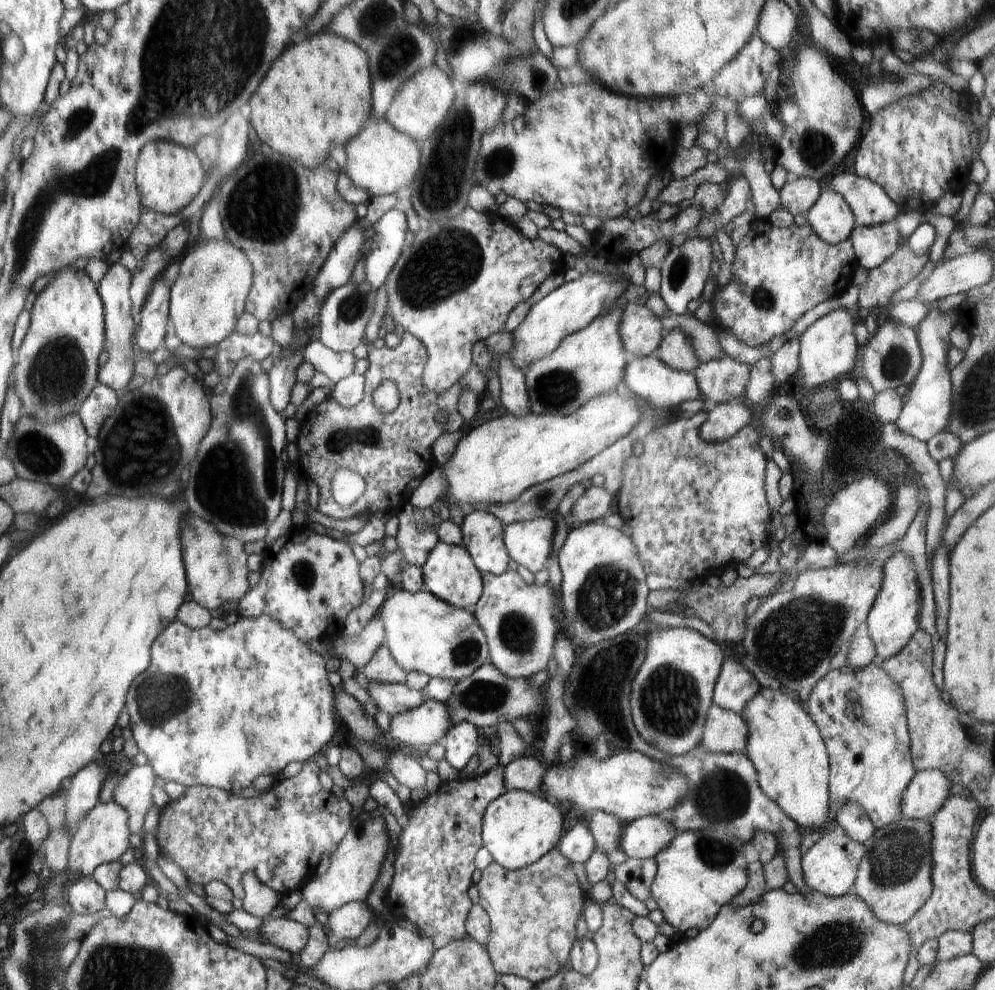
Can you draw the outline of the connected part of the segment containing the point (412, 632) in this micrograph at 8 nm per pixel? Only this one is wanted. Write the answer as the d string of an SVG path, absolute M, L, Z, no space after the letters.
M398 590L387 597L378 614L384 628L383 646L406 674L422 672L429 678L458 682L490 662L484 634L472 611L451 606L430 592Z

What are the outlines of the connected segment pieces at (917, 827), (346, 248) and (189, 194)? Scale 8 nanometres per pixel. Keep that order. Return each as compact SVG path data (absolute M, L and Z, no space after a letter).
M901 814L896 821L886 827L876 829L871 841L867 841L863 845L867 848L867 852L860 860L853 885L853 893L872 910L872 913L880 921L904 927L907 921L932 895L932 840L931 820L912 819Z
M358 223L338 240L319 274L314 278L311 292L320 306L335 289L350 281L350 276L359 262L358 258L361 258L365 229L360 229Z
M166 140L148 142L135 166L135 182L142 195L142 206L166 215L176 215L188 206L200 193L206 176L194 149Z

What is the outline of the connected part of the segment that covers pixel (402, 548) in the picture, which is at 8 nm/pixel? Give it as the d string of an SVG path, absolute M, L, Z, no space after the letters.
M409 501L397 514L400 528L396 541L398 541L398 550L407 565L415 565L423 569L430 552L439 544L439 539L436 528L428 527L422 530L417 525L414 510Z

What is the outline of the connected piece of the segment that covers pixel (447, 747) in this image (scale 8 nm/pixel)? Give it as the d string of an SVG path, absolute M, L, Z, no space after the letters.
M465 721L452 724L442 741L446 762L454 770L462 771L468 766L478 749L477 728Z

